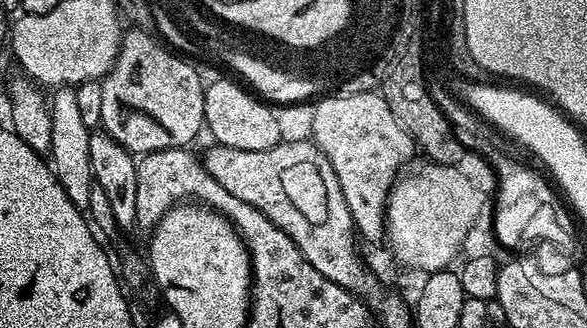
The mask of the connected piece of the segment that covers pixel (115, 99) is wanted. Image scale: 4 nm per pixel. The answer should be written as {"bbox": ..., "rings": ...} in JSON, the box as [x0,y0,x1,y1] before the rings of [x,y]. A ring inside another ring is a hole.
{"bbox":[100,29,205,155],"rings":[[[133,29],[130,33],[128,30],[121,38],[115,63],[101,81],[103,115],[100,128],[107,135],[111,135],[115,143],[119,143],[128,153],[134,155],[192,146],[192,141],[205,129],[205,85],[197,74],[196,67],[188,65],[184,56],[166,47],[152,32],[149,33],[144,33],[141,29]]]}

